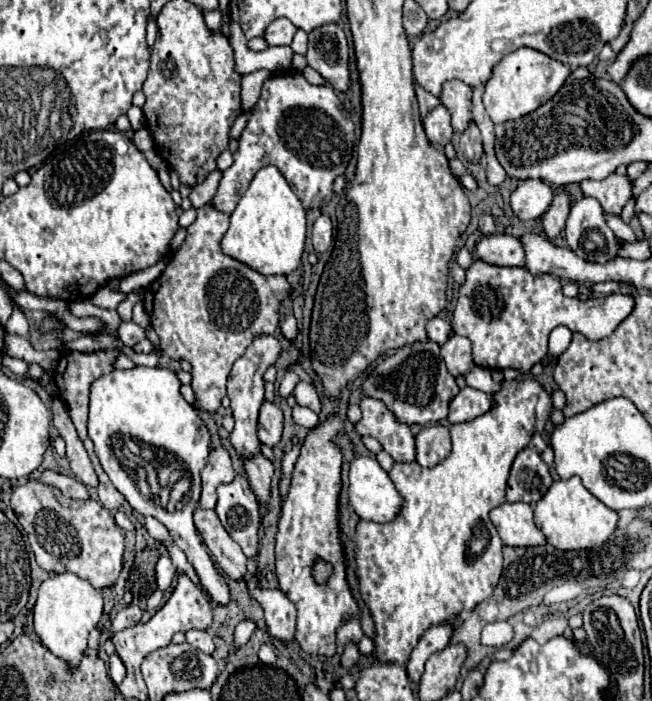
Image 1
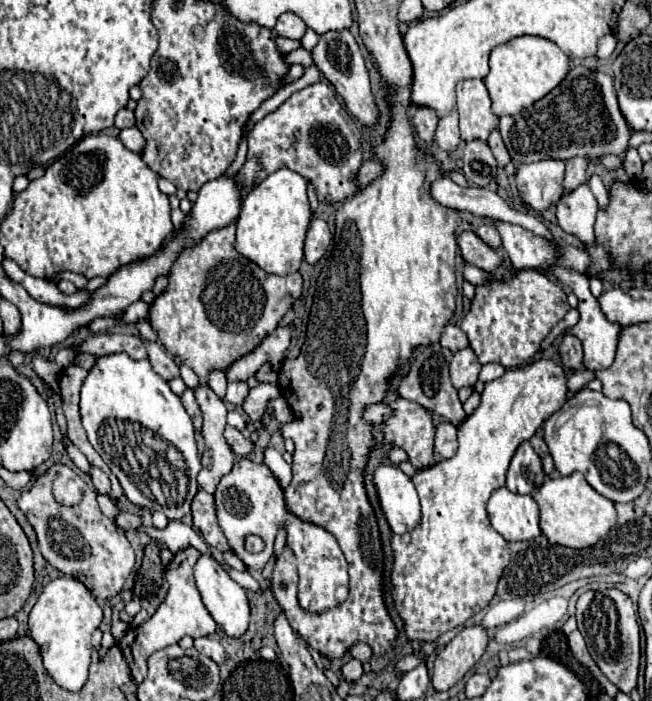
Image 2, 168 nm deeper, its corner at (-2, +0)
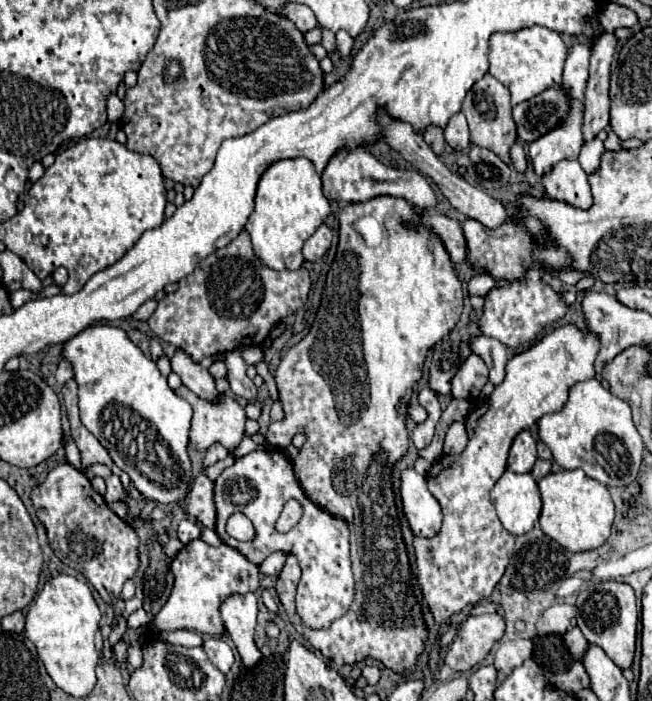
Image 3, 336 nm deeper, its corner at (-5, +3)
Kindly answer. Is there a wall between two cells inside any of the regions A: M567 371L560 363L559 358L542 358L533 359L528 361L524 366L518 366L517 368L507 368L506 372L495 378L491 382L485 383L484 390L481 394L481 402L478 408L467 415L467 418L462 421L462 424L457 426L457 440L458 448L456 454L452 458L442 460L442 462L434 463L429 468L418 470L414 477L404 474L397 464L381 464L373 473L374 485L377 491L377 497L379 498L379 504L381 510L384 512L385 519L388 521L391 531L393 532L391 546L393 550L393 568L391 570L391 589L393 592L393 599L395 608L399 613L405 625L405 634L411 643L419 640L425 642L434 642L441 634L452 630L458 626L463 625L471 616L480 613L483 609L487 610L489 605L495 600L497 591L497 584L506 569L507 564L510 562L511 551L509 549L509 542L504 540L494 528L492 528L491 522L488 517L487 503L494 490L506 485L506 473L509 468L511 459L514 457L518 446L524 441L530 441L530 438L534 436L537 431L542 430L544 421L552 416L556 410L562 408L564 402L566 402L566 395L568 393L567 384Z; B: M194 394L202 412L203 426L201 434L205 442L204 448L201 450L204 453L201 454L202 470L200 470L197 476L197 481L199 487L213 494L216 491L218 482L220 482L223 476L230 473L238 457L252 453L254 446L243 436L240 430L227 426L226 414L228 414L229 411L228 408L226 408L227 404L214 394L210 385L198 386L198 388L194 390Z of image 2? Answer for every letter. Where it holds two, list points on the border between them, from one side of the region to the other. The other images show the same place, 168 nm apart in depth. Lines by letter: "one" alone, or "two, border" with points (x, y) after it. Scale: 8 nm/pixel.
A: two, border (411, 477), (411, 482), (420, 502), (421, 518), (418, 524), (409, 531), (394, 535)
B: two, border (227, 426), (224, 429), (225, 441), (237, 458)

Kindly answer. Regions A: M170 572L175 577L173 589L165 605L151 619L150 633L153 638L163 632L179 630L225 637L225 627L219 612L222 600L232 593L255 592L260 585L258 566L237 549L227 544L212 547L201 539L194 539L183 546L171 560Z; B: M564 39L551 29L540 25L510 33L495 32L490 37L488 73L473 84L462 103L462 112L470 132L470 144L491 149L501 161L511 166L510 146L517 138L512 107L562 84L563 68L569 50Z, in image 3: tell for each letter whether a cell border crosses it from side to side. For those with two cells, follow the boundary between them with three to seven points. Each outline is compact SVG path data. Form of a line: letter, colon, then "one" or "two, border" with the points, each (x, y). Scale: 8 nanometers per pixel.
A: one
B: two, border (488, 72), (509, 91), (509, 103), (512, 106)

